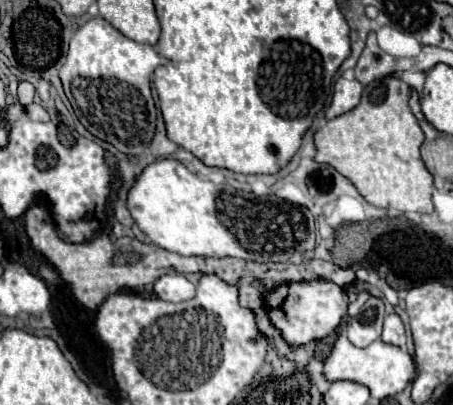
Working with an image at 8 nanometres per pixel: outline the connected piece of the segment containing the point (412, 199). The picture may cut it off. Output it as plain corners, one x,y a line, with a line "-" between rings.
393,75
371,81
353,111
327,121
315,133
315,159
347,175
375,207
393,207
405,213
433,213
433,175
421,159
425,135
409,107
409,99
411,87

